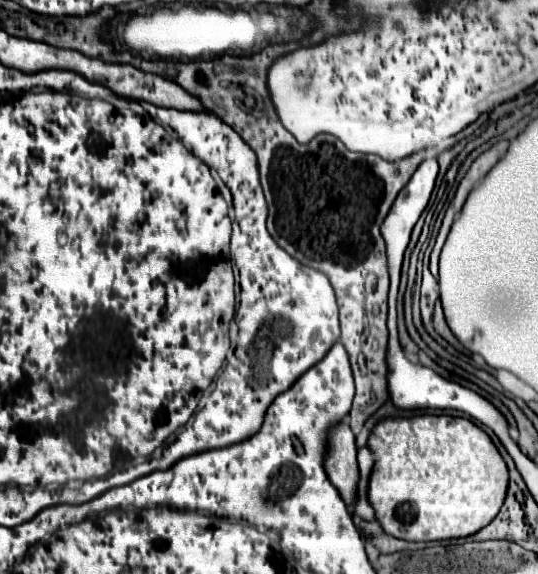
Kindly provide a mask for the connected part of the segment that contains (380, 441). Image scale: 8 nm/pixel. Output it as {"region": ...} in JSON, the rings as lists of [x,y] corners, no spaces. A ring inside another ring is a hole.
{"region":[[[419,414],[413,418],[385,418],[371,436],[369,448],[375,454],[373,474],[369,478],[369,502],[375,508],[377,522],[395,538],[409,542],[437,542],[465,538],[485,528],[501,510],[509,486],[509,470],[485,430],[467,418]]]}

